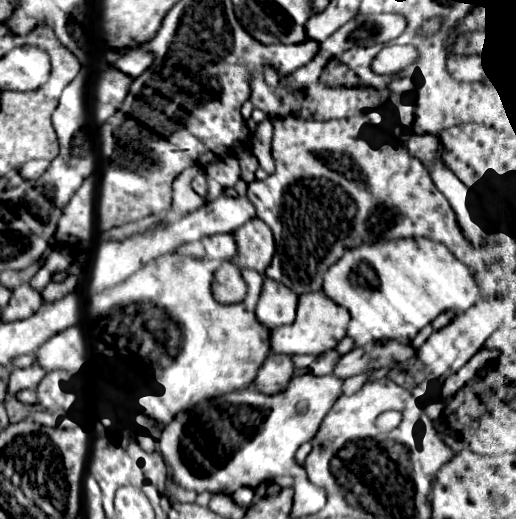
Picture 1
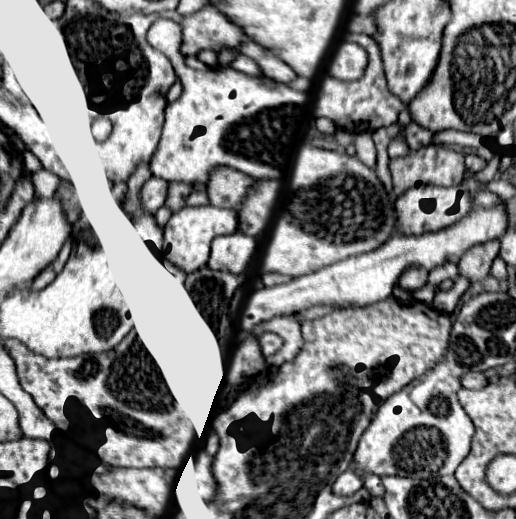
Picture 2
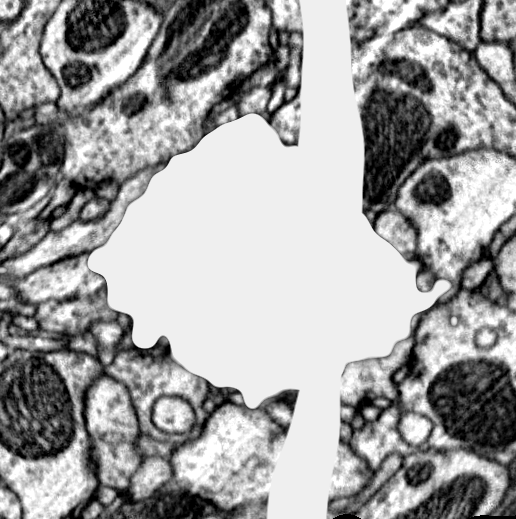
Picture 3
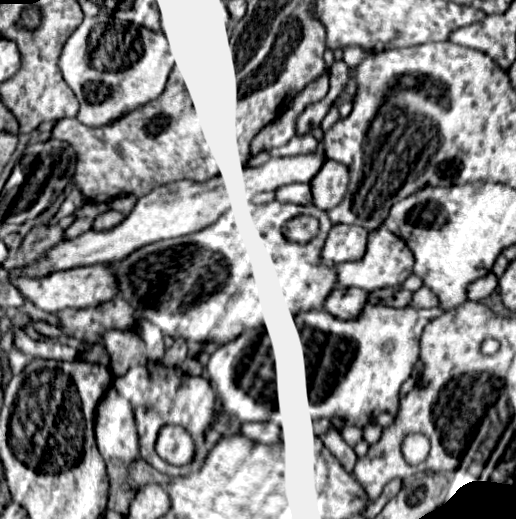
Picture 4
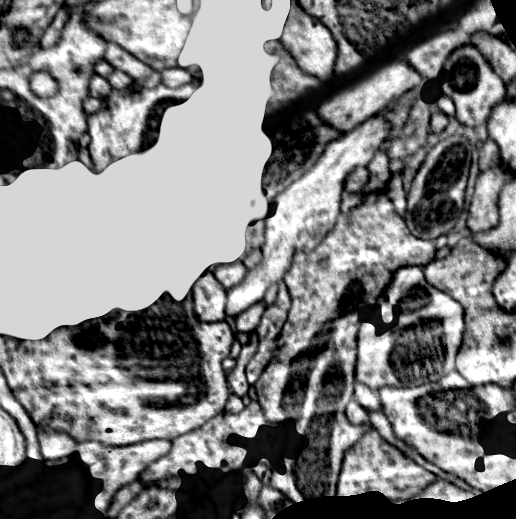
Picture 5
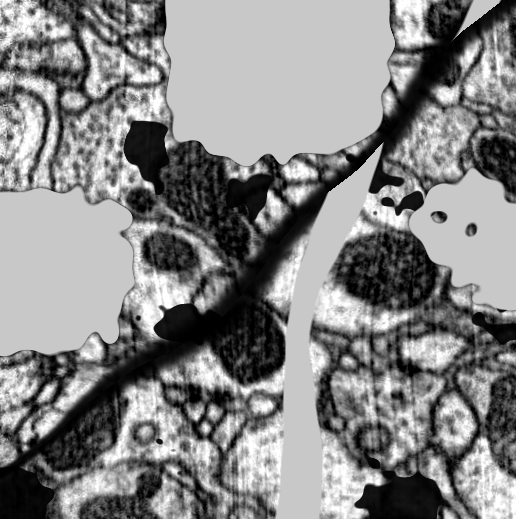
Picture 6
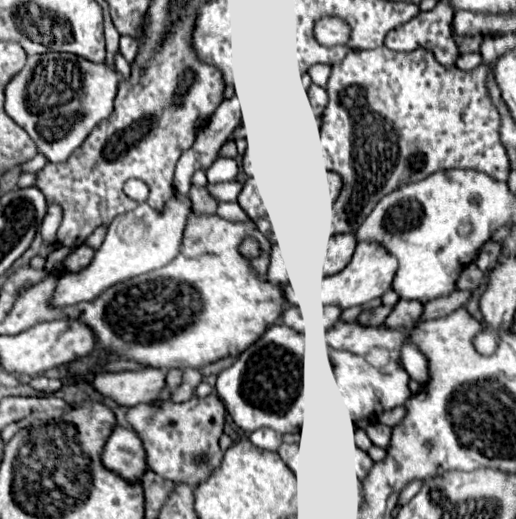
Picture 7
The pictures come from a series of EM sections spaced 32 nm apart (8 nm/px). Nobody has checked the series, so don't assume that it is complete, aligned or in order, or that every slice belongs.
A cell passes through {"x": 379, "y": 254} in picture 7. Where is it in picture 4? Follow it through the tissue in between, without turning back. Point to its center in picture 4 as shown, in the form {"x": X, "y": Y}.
{"x": 389, "y": 262}

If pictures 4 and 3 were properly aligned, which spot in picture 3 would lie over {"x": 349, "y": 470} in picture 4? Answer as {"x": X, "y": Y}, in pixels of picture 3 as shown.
{"x": 345, "y": 446}

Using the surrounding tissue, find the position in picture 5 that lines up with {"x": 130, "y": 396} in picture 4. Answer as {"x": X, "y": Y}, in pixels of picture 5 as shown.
{"x": 302, "y": 79}

